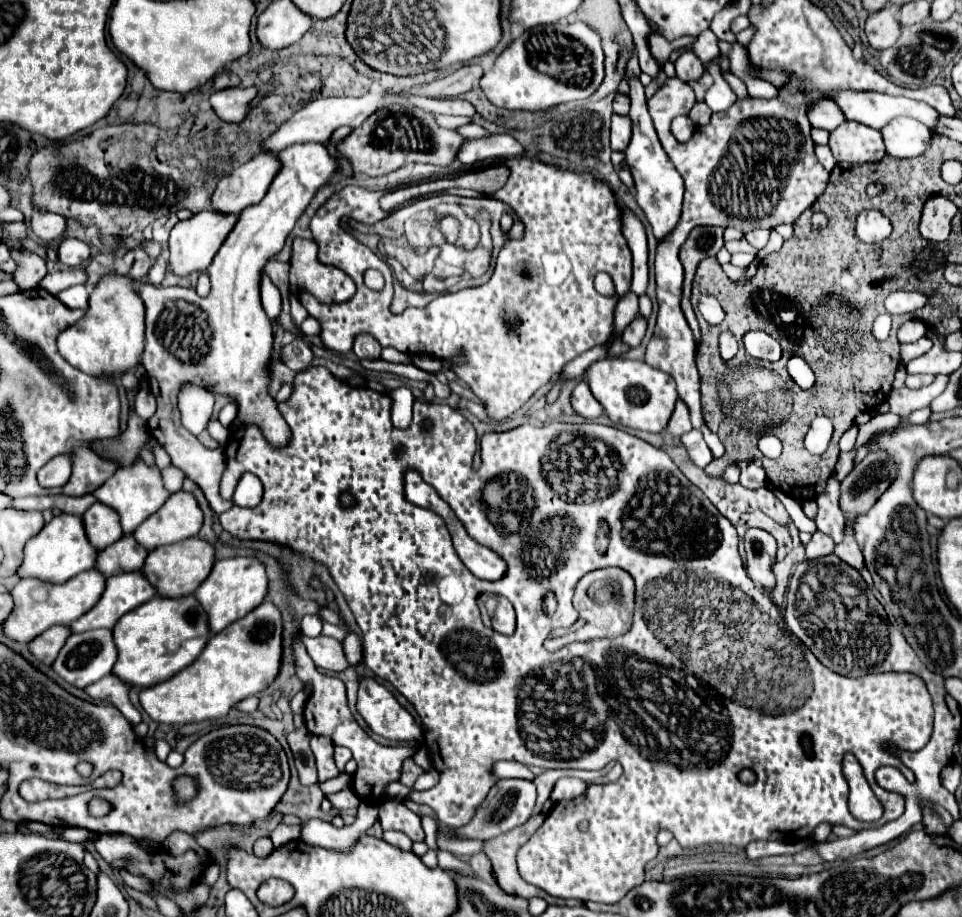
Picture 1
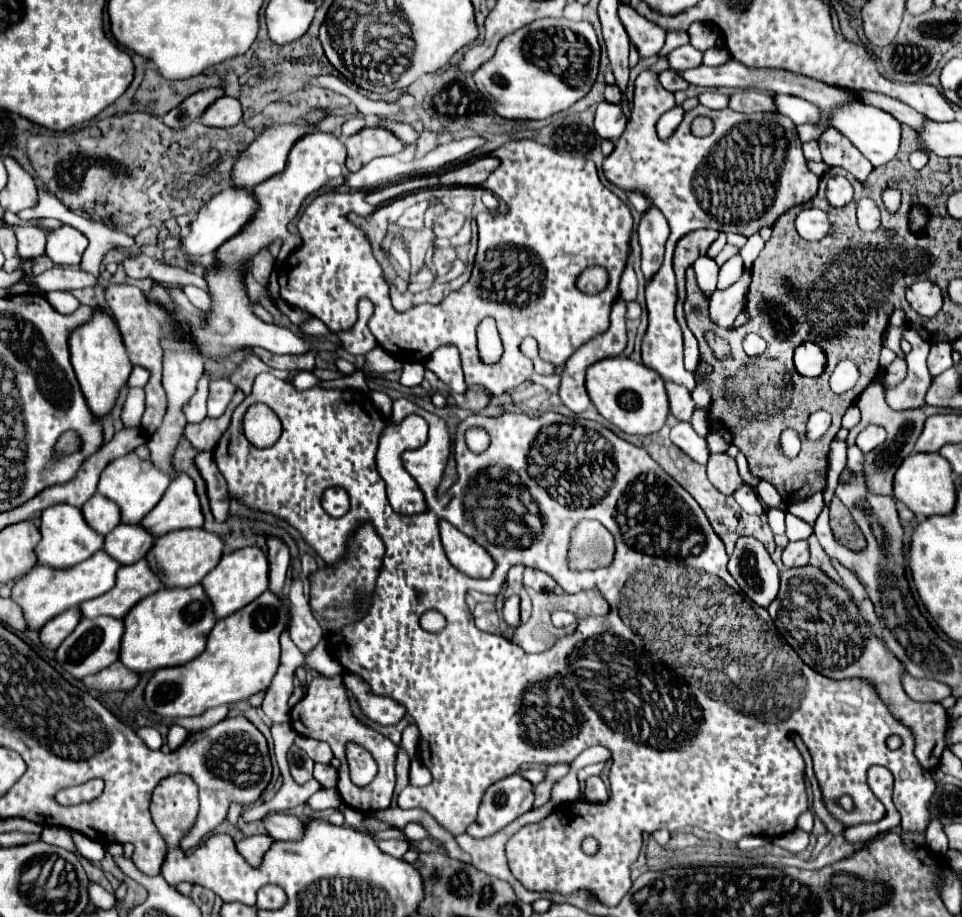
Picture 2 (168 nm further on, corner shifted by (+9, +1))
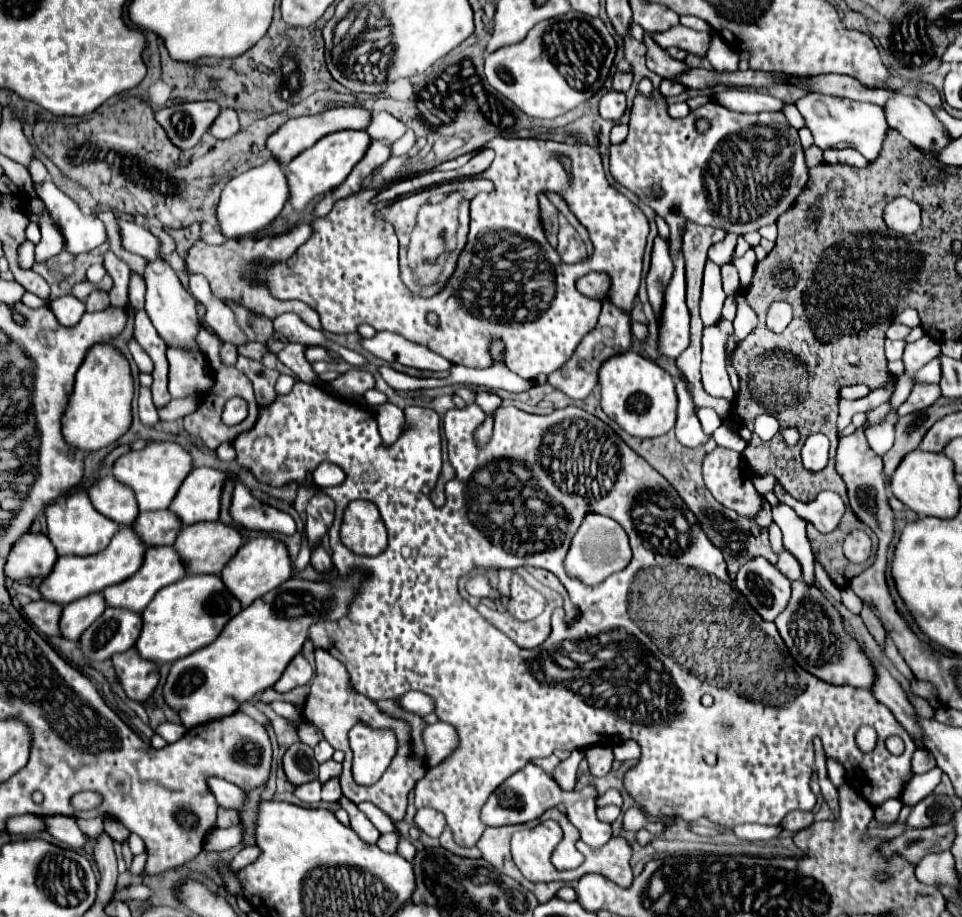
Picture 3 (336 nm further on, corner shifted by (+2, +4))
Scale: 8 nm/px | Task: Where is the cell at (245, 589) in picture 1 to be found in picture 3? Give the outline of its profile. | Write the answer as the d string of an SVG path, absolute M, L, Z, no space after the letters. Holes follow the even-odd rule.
M256 537L244 543L220 573L226 589L242 603L242 607L250 605L254 599L276 589L282 581L290 579L290 575L292 575L292 563L288 551L280 541L272 537Z

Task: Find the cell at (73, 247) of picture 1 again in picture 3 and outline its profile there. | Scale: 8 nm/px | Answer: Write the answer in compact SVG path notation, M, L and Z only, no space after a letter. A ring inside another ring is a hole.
M52 179L42 185L34 185L38 197L44 201L52 221L58 225L64 237L64 249L72 255L82 255L106 241L104 223L94 215L82 215L78 205L64 195Z

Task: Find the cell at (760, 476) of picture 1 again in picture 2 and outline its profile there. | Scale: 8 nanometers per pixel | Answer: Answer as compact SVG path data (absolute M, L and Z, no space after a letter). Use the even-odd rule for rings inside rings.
M743 483L741 488L735 491L733 497L741 506L742 510L748 514L758 515L763 511L757 498L756 491L748 483Z

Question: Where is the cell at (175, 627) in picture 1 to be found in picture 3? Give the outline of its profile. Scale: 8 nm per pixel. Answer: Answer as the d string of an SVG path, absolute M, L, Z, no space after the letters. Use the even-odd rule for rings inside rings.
M186 575L174 585L160 589L142 611L142 631L136 649L142 659L174 663L176 659L210 645L240 609L240 603L228 593L218 575Z

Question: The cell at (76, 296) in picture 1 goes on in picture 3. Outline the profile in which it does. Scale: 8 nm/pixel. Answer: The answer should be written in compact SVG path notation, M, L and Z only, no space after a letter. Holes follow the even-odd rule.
M64 295L64 297L58 297L50 303L50 309L54 311L56 319L66 325L66 327L72 327L80 321L80 317L84 315L84 303L72 295Z

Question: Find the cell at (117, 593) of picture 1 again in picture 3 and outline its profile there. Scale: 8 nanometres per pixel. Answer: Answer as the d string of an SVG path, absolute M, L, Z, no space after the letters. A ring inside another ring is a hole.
M154 547L154 549L146 551L144 561L142 561L140 569L134 573L134 577L126 579L124 583L118 583L114 587L106 587L106 591L102 591L104 601L108 607L120 607L120 609L128 609L134 613L142 613L158 589L180 581L184 575L186 575L186 571L182 567L182 561L178 559L178 553L172 547Z

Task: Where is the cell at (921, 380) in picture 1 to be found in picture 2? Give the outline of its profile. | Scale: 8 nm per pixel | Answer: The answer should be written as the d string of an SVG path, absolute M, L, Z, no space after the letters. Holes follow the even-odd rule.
M905 328L903 338L913 346L913 350L907 354L907 378L887 390L887 404L893 408L893 410L909 410L909 408L919 408L925 404L925 394L927 390L931 388L931 374L927 370L927 350L929 350L929 344L919 336L915 329Z

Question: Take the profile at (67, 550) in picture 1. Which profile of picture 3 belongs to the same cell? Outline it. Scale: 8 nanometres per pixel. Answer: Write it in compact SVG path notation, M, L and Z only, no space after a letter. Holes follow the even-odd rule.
M74 493L70 497L58 499L46 509L48 537L56 547L58 555L96 555L108 547L110 539L116 535L120 525L102 517L90 503L86 493Z

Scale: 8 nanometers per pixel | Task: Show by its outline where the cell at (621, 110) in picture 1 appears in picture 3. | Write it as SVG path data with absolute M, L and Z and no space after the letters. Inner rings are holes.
M616 71L614 79L612 79L612 89L626 93L626 91L630 89L630 85L632 85L632 73L622 73L622 71Z

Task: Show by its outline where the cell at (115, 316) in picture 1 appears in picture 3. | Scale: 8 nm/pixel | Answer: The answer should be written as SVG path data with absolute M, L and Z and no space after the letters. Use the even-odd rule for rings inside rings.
M96 343L94 347L88 349L84 363L76 373L76 383L70 395L68 411L64 413L62 419L64 437L68 439L70 445L84 449L86 453L114 443L130 429L132 397L134 397L134 379L128 359L114 345Z

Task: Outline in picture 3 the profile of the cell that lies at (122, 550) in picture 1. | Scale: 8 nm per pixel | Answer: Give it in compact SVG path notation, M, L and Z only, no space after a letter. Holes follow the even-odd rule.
M146 511L146 515L140 513L132 525L134 533L140 537L140 541L148 549L172 545L180 527L182 527L182 523L170 511L154 511L154 513Z

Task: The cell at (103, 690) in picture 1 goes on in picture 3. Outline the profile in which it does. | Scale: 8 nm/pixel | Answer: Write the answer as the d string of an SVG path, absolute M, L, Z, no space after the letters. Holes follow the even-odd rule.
M134 647L122 655L114 655L112 665L126 695L134 701L146 701L158 685L156 663L142 659Z

